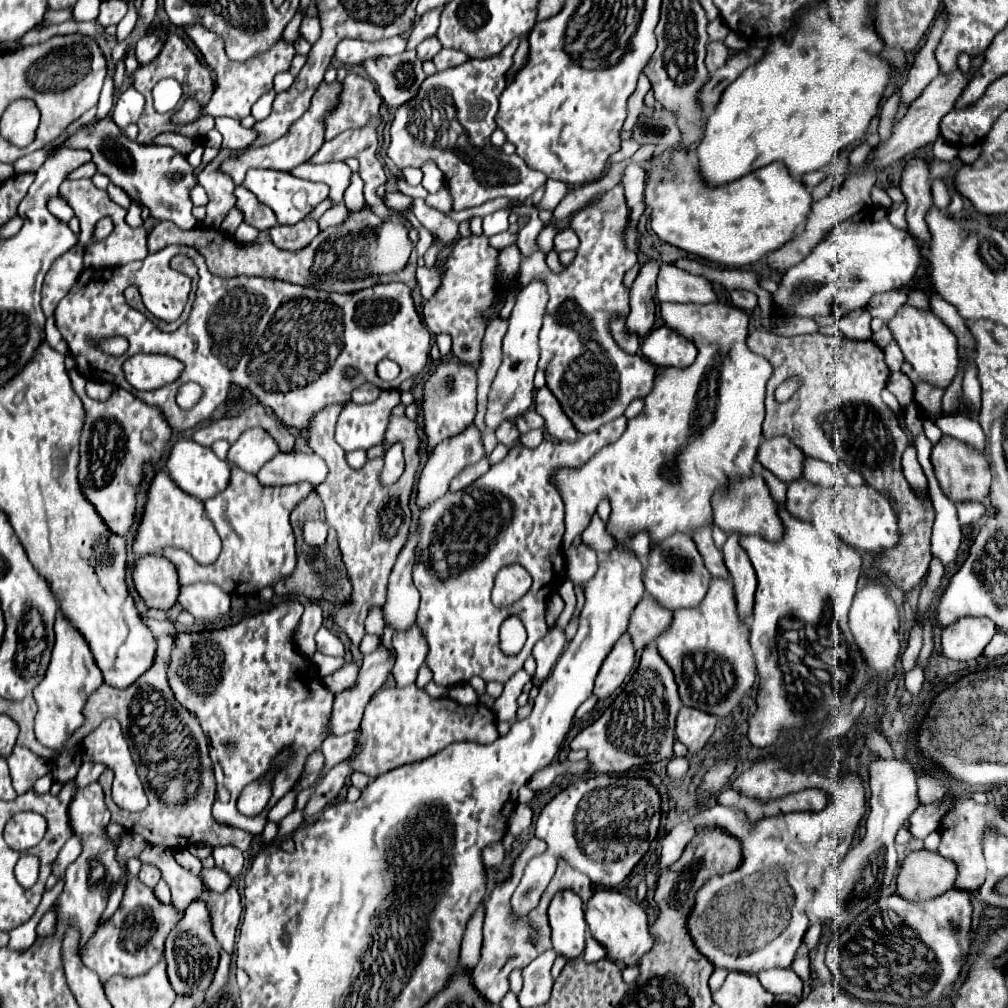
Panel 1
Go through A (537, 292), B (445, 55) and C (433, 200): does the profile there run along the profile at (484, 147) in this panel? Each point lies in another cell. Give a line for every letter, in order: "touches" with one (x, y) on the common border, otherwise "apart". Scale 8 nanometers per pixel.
A: apart
B: touches (453, 67)
C: touches (450, 197)

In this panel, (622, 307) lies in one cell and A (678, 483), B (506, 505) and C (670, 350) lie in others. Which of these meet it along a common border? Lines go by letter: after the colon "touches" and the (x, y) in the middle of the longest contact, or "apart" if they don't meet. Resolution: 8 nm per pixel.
A: touches (653, 384)
B: touches (602, 426)
C: touches (649, 361)

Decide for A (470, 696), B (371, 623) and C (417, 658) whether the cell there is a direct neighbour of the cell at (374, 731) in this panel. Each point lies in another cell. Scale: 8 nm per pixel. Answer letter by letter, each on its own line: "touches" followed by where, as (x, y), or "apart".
A: touches (461, 703)
B: apart
C: touches (404, 686)

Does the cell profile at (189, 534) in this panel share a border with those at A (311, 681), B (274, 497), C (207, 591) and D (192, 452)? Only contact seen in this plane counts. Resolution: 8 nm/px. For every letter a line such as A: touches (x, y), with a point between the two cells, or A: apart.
A: apart
B: touches (189, 553)
C: apart
D: touches (182, 489)

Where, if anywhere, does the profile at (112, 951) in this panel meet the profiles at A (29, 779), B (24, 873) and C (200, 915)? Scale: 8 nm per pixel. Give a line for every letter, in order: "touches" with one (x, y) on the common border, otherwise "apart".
A: apart
B: apart
C: touches (170, 932)

